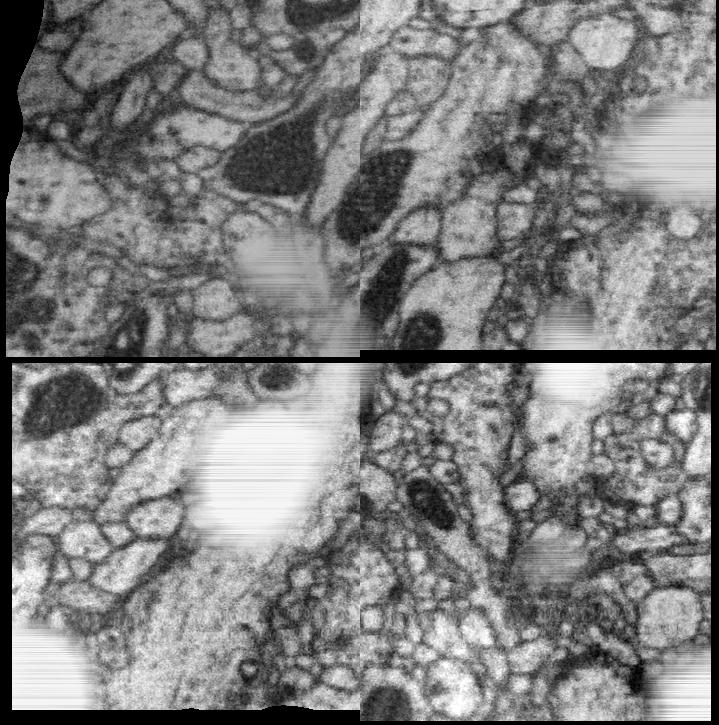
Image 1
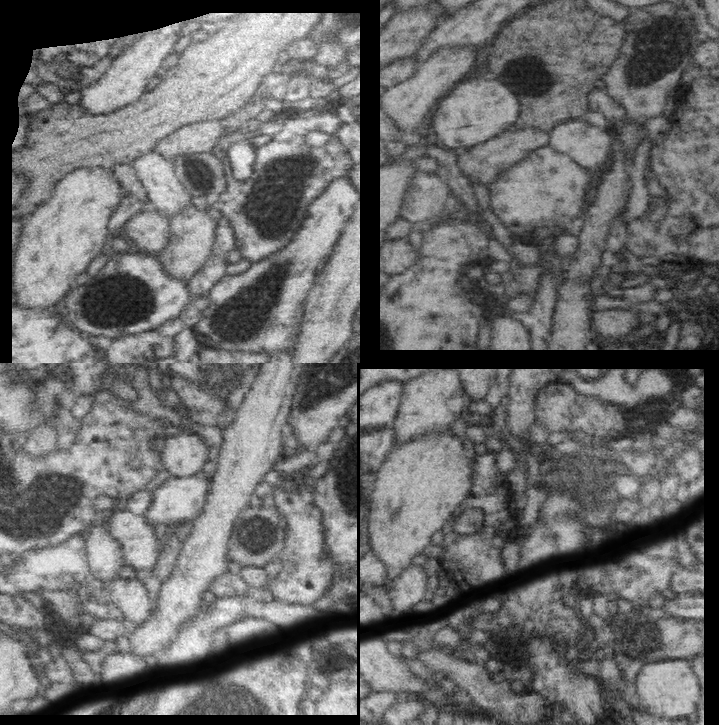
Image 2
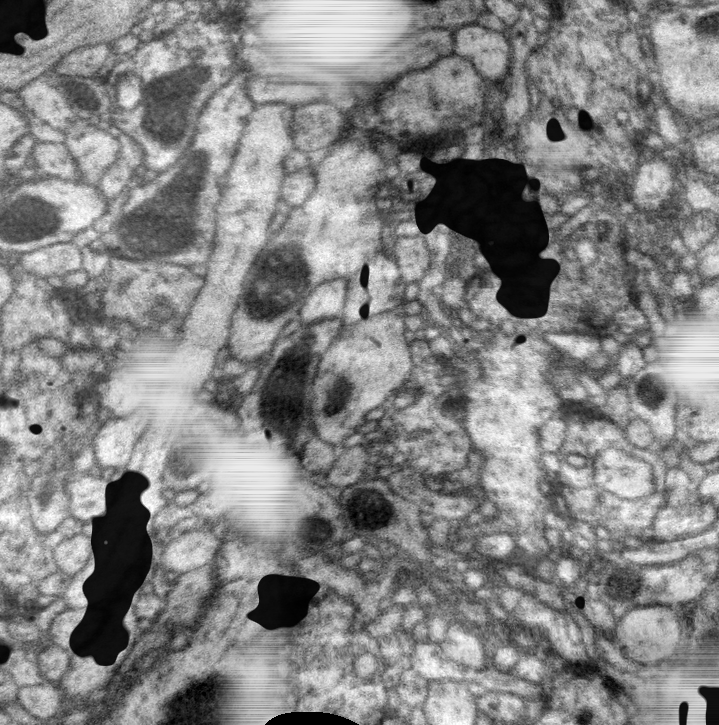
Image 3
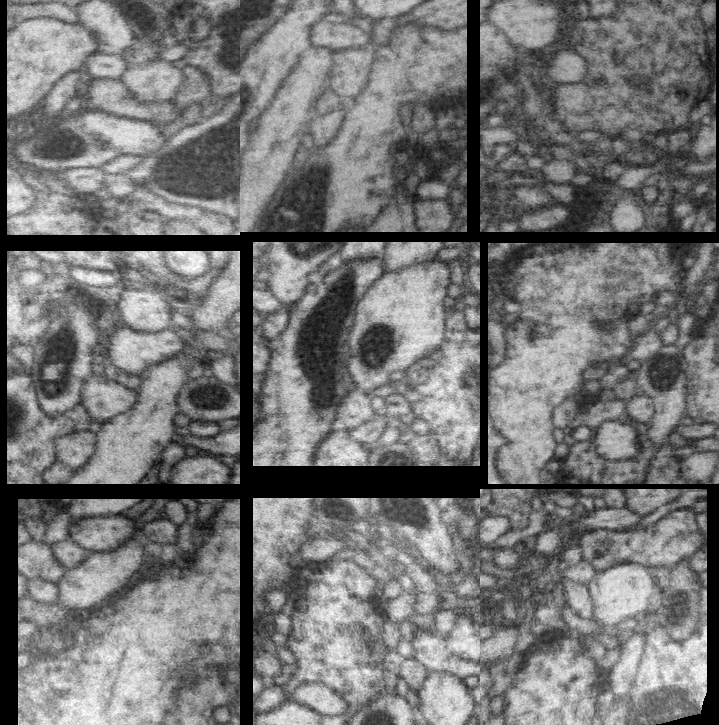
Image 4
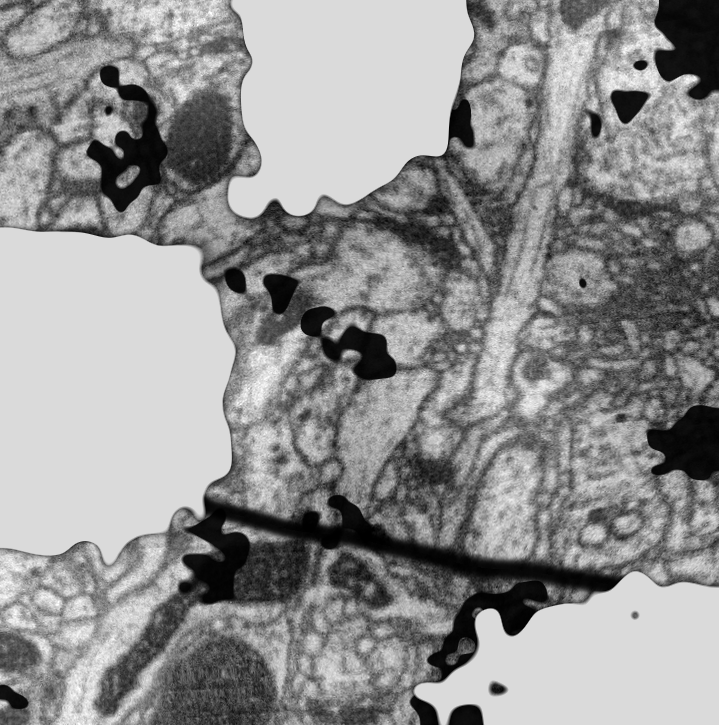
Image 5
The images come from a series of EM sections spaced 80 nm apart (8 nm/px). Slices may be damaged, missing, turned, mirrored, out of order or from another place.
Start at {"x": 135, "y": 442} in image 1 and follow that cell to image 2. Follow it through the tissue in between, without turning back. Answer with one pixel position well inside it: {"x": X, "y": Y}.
{"x": 131, "y": 598}

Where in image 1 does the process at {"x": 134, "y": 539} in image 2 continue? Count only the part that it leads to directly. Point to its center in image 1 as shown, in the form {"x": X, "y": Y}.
{"x": 182, "y": 386}

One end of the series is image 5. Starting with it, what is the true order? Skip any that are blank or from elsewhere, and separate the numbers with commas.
5, 2, 3, 4, 1

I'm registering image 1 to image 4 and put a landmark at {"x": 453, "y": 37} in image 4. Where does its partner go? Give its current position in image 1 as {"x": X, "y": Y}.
{"x": 542, "y": 53}

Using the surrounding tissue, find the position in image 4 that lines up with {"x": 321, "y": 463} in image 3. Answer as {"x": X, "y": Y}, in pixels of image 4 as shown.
{"x": 352, "y": 414}

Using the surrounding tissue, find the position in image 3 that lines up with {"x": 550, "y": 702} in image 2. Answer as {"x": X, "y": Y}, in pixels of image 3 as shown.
{"x": 530, "y": 626}

